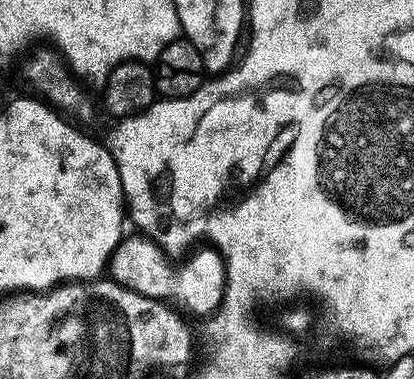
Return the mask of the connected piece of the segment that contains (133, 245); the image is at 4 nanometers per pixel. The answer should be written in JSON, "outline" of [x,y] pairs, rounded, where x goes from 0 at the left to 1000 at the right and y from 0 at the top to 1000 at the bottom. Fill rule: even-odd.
{"outline":[[[341,612],[321,615],[297,623],[271,665],[261,723],[273,741],[338,781],[408,792],[420,802],[435,797],[442,821],[464,818],[473,828],[488,828],[486,834],[514,831],[517,821],[534,810],[541,760],[551,752],[551,715],[524,660],[495,654],[498,660],[483,662],[481,670],[461,668],[440,686],[452,691],[418,702],[411,694],[418,689],[372,636]]]}

